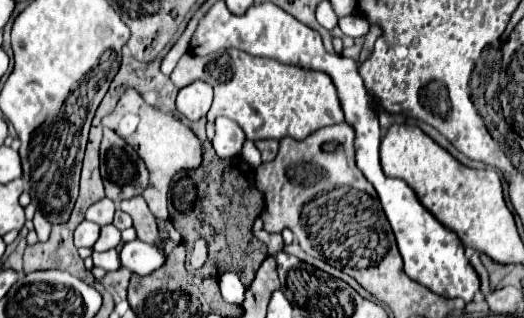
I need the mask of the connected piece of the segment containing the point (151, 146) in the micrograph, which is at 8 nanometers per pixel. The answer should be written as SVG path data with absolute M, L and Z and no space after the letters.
M127 89L127 93L121 95L115 111L103 119L103 125L113 129L119 137L123 137L139 153L139 157L145 161L149 175L151 175L151 181L149 181L149 187L143 191L143 199L147 201L155 219L169 219L167 193L169 193L173 175L179 171L197 169L203 161L201 141L197 139L197 135L181 121L147 105L135 89Z

